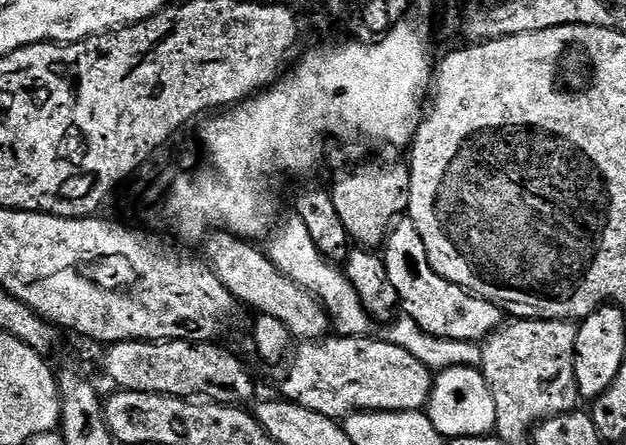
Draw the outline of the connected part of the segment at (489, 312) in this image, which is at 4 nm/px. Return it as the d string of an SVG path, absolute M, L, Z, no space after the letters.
M407 217L393 224L393 229L383 244L383 258L391 284L400 299L400 310L413 319L419 329L435 337L477 343L488 339L502 326L503 311L496 303L472 295L435 273L423 245L423 237L419 237L415 225Z

